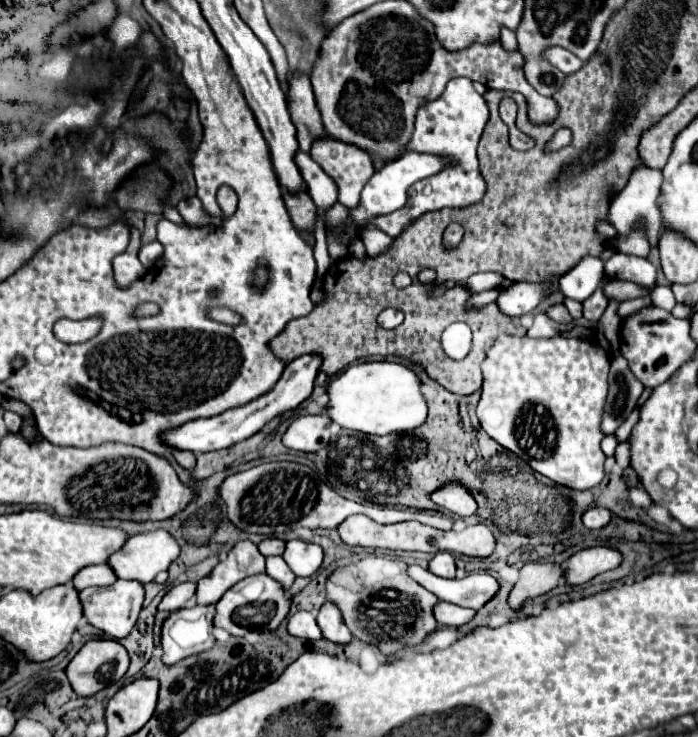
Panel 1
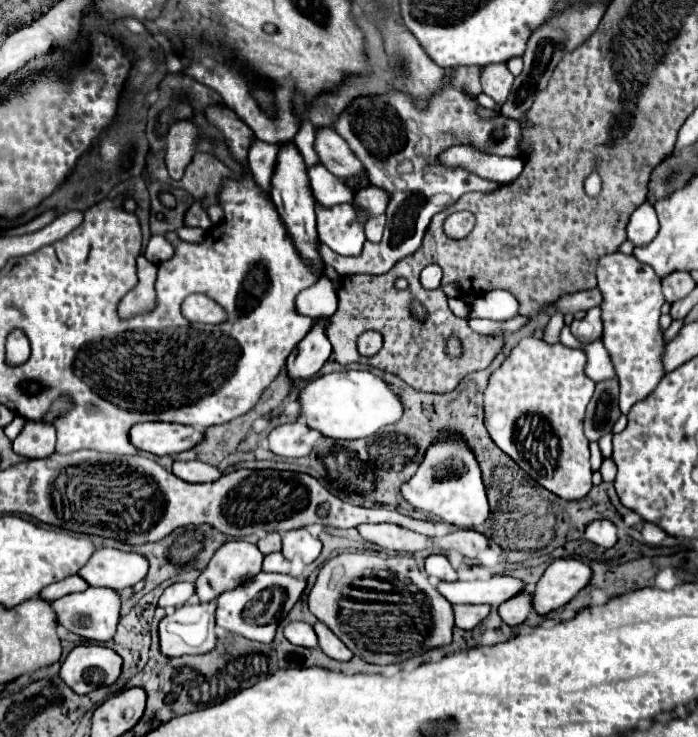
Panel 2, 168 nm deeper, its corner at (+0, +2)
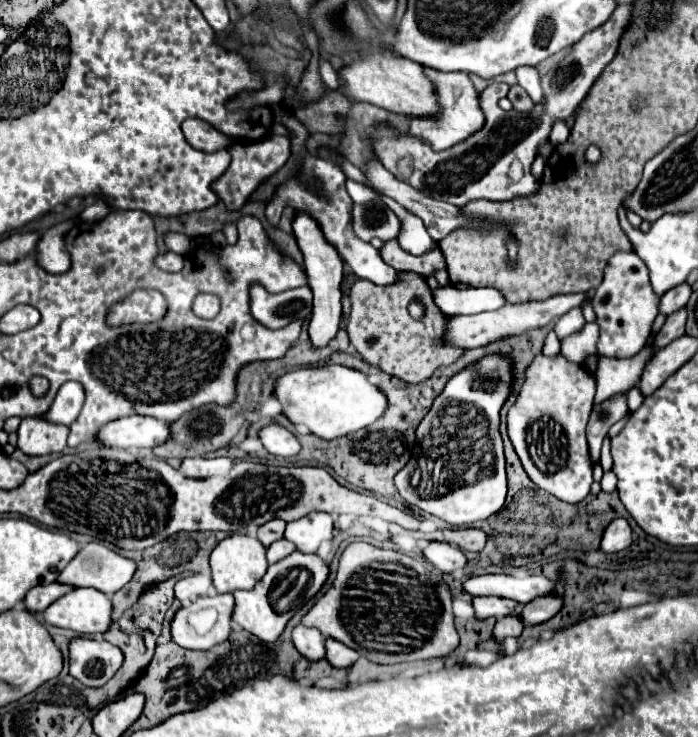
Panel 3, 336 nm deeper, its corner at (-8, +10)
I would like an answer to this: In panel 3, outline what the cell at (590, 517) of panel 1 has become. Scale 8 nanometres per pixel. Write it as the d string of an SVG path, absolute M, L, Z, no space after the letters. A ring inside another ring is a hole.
M614 518L602 534L600 550L602 552L620 552L632 544L632 530L626 518Z

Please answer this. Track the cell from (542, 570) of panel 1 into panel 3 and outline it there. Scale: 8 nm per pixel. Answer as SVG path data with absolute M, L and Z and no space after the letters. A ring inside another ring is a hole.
M522 606L514 608L514 612L506 614L504 618L500 618L494 626L494 638L496 642L502 642L504 638L508 636L520 636L522 634L522 628L524 628L524 622L522 622Z

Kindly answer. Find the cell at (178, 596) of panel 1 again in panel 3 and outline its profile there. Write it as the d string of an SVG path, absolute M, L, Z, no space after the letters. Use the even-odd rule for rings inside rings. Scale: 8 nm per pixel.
M198 574L186 576L186 578L178 580L176 586L174 586L174 594L182 604L194 602L198 596L204 596L204 594L210 594L210 592L212 592L212 580L198 576Z

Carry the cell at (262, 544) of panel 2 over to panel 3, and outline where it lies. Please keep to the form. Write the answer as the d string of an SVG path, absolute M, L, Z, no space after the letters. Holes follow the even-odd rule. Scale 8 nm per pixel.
M270 520L268 524L258 528L258 540L268 548L272 542L284 538L284 528L286 528L284 520Z

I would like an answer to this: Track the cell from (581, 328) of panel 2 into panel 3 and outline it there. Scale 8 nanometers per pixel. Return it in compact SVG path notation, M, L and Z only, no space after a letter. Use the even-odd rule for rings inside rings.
M586 322L582 330L566 336L562 340L562 354L572 362L584 362L588 356L596 356L596 344L600 338L600 328L596 322Z

